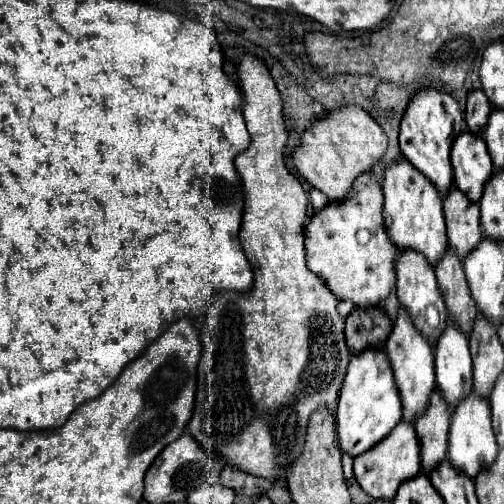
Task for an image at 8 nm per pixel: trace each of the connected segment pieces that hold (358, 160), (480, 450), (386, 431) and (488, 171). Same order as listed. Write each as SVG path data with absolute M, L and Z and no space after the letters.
M348 105L312 123L302 137L302 145L294 153L294 165L314 189L328 197L328 201L344 201L354 179L372 171L374 165L384 157L386 147L388 137L382 127L364 109Z
M470 393L468 397L464 397L464 401L460 401L460 405L452 413L452 423L448 433L448 461L458 473L474 481L480 475L480 471L486 471L494 465L496 455L498 449L496 449L496 437L492 433L492 423L490 423L490 403L488 399Z
M384 351L380 353L364 353L364 357L352 357L348 365L348 373L344 377L338 407L334 413L336 419L336 443L342 453L348 453L352 459L366 453L374 445L378 445L384 437L390 435L390 431L400 423L400 397L396 397L396 385L392 385L392 369L388 369L388 357L384 357Z
M464 131L456 139L456 145L452 145L452 167L456 189L462 191L470 203L478 203L494 173L484 139Z

